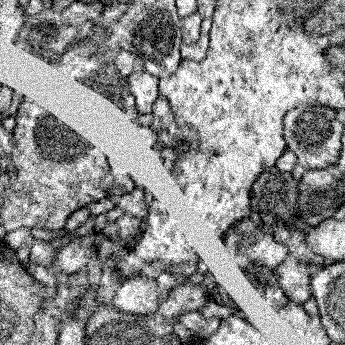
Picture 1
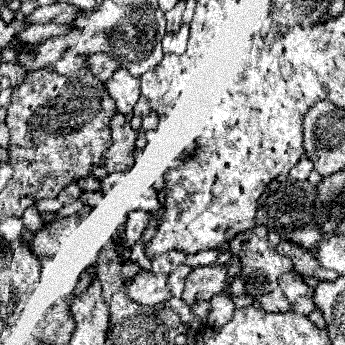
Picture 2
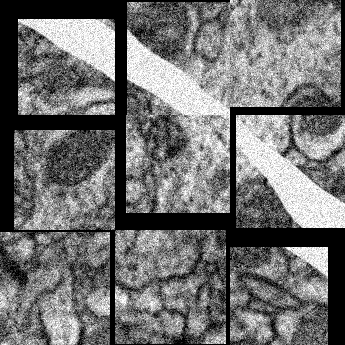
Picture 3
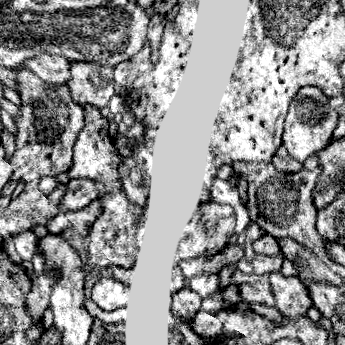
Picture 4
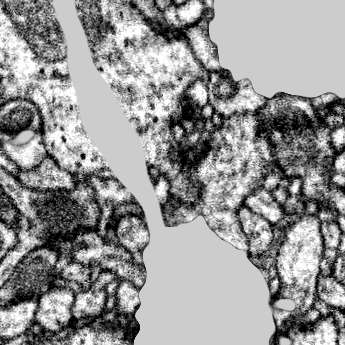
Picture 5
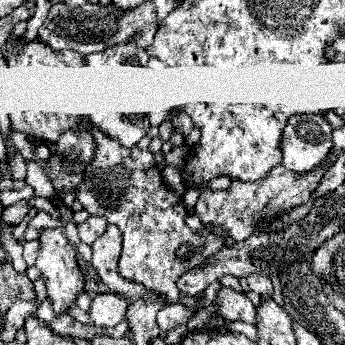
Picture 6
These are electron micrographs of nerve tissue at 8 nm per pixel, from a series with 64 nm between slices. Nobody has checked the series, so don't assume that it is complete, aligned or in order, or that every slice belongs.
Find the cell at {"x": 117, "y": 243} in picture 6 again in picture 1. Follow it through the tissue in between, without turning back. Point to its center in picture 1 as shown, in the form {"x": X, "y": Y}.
{"x": 130, "y": 226}

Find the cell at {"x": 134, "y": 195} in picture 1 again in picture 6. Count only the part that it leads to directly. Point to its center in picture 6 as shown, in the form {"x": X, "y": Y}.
{"x": 94, "y": 228}

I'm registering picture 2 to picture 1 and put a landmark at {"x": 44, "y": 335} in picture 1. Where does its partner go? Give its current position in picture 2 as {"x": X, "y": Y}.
{"x": 61, "y": 322}

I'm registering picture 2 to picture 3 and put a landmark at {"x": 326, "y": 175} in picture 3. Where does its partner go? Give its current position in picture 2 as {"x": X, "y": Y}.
{"x": 329, "y": 189}

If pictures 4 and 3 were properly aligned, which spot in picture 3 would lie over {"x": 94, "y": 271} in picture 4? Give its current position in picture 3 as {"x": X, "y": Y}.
{"x": 84, "y": 275}

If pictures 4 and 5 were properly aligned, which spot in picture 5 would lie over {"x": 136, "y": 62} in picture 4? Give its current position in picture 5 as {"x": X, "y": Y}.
{"x": 189, "y": 71}

